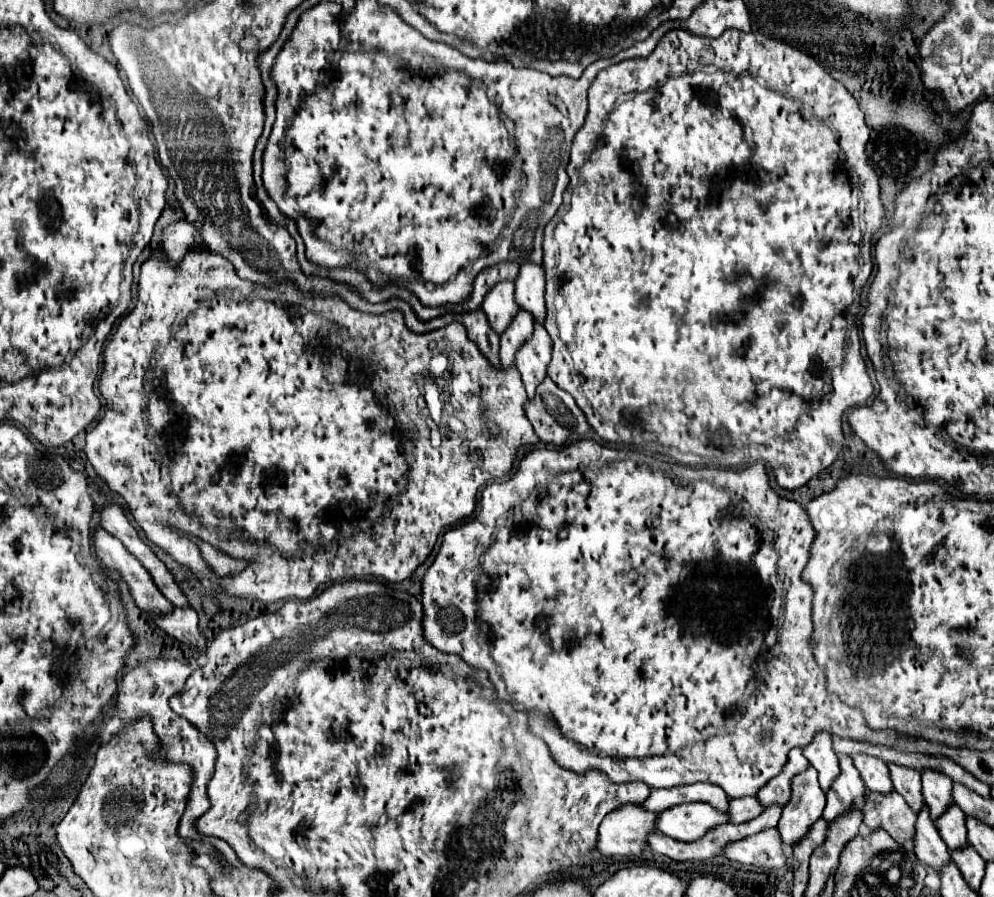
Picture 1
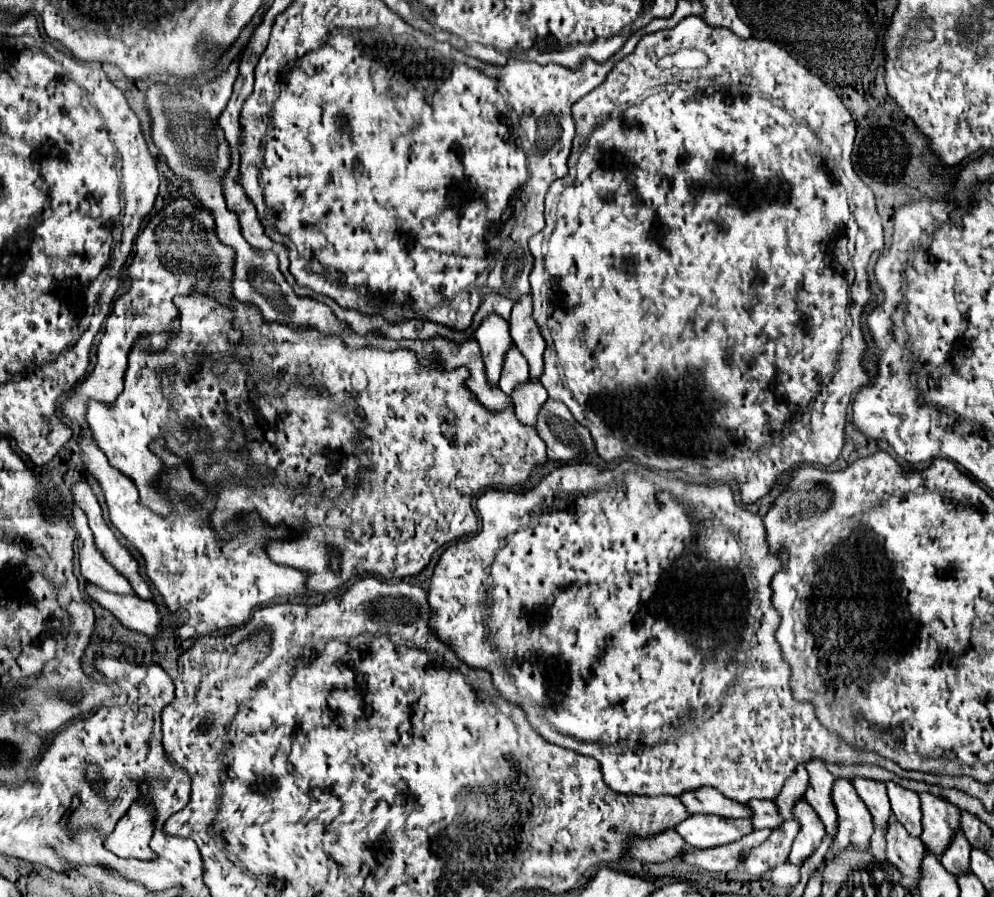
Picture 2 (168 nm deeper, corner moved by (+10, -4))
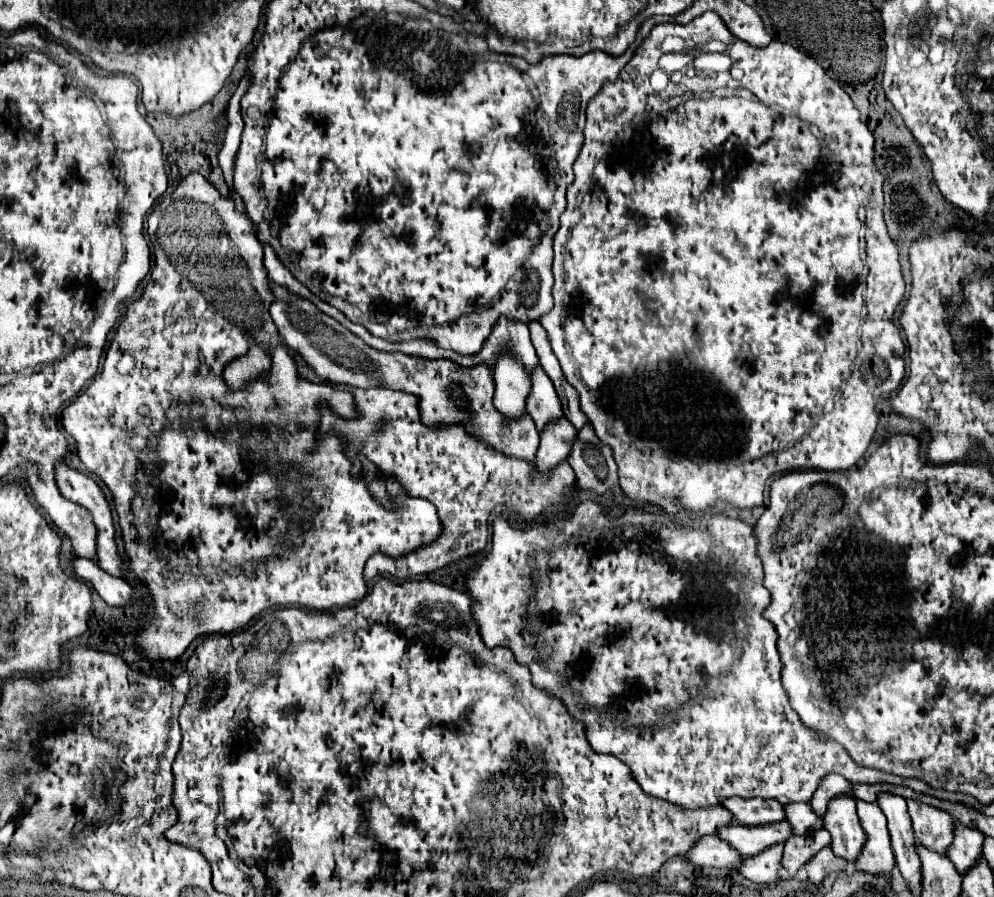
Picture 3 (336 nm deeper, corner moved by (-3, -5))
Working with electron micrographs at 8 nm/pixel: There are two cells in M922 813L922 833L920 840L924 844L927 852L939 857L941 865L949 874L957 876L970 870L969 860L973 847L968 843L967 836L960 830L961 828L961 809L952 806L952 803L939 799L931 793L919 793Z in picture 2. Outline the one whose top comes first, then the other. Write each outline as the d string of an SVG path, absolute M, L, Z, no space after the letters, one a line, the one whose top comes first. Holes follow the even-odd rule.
M919 793L919 797L923 828L919 838L927 852L941 857L953 834L961 828L961 809L931 793Z
M960 829L957 830L949 842L949 847L945 848L943 855L939 857L941 865L949 874L957 876L970 870L969 860L973 847L968 843L967 836Z

